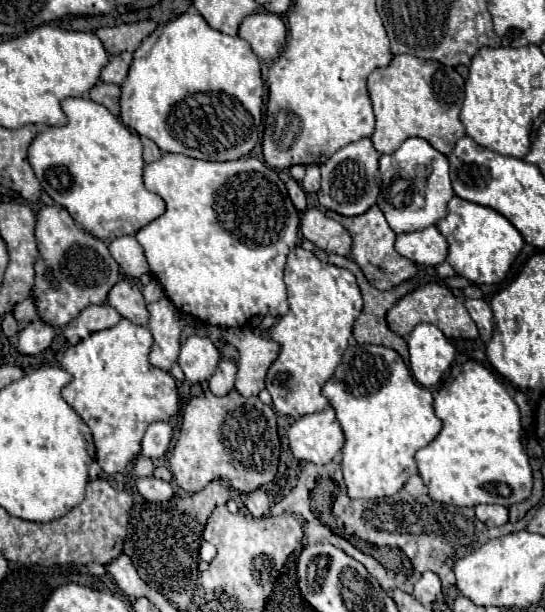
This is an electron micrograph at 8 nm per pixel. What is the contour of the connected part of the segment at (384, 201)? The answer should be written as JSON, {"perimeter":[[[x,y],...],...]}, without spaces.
{"perimeter":[[[407,138],[393,154],[379,160],[381,186],[377,206],[383,210],[395,234],[415,232],[433,226],[447,214],[447,204],[455,196],[449,178],[449,160],[423,138]]]}

